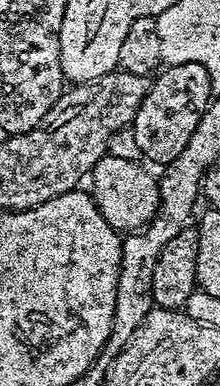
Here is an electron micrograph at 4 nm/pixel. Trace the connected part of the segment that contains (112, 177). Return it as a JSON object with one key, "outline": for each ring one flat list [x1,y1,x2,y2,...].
{"outline":[[107,153,100,161,96,161,88,176,94,204,98,206,108,225,112,225,112,229,120,233,141,231,158,213,158,179,141,166,141,162,124,161,124,157]]}

